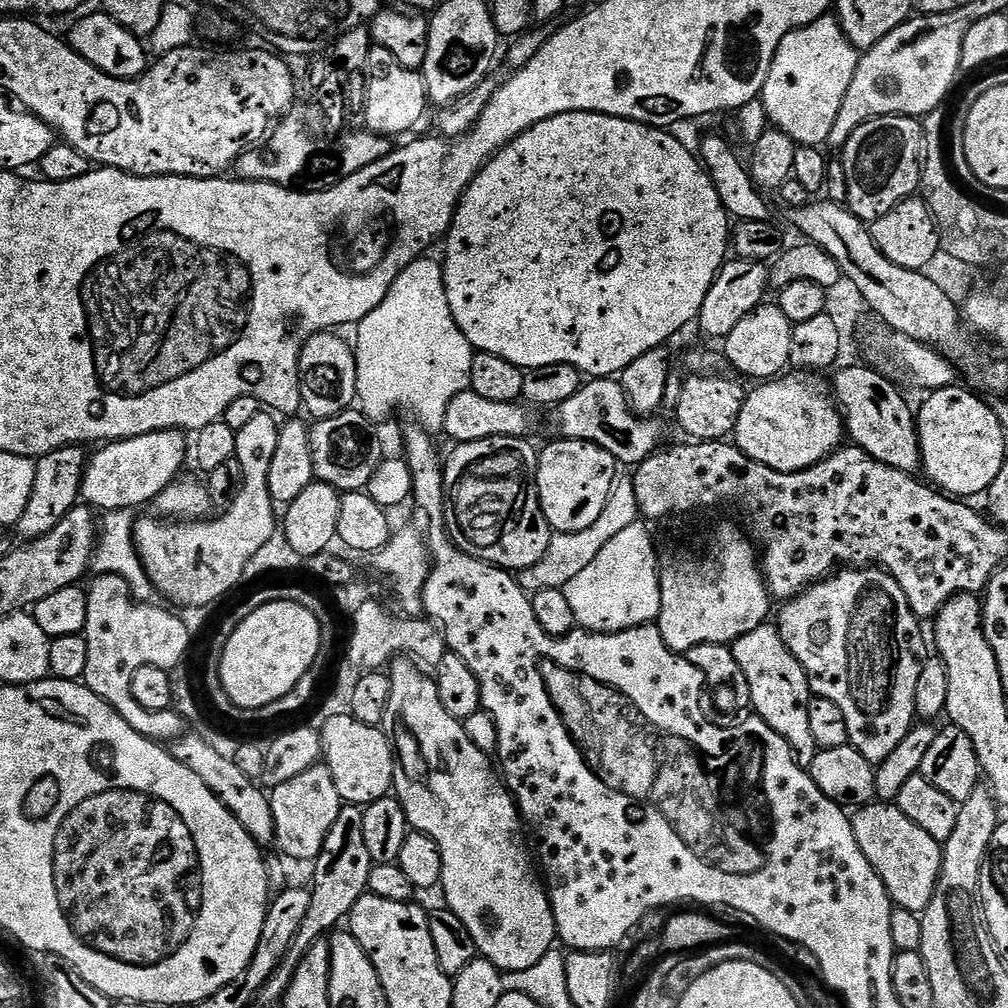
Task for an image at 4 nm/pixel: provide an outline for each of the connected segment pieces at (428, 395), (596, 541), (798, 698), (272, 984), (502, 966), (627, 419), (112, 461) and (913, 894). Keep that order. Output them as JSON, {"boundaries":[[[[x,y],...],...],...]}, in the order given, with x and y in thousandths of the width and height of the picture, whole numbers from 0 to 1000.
{"boundaries":[[[[418,256],[404,262],[385,285],[380,300],[352,322],[353,396],[361,412],[370,419],[381,417],[392,409],[406,409],[422,429],[433,431],[440,424],[446,399],[454,395],[454,391],[465,388],[470,346],[462,331],[458,331],[454,319],[450,319],[450,312],[442,296],[438,259],[425,257]]],[[[612,475],[605,494],[601,498],[601,506],[593,510],[593,518],[589,518],[589,522],[581,522],[581,526],[572,528],[549,530],[546,534],[546,542],[542,542],[542,550],[538,550],[538,554],[534,554],[530,562],[519,564],[515,568],[514,574],[520,586],[531,589],[543,583],[560,584],[565,577],[565,573],[570,573],[576,565],[581,565],[581,562],[585,562],[585,558],[589,558],[589,550],[593,550],[593,546],[597,546],[597,542],[601,542],[601,538],[609,534],[609,530],[621,526],[621,522],[632,519],[634,512],[635,503],[633,494],[629,494],[629,482],[626,475]]],[[[760,617],[752,621],[752,625],[744,625],[744,629],[729,635],[725,644],[734,662],[735,672],[742,679],[742,692],[749,709],[758,713],[776,732],[780,732],[791,756],[797,762],[805,763],[812,745],[808,736],[808,727],[804,724],[804,696],[808,692],[808,688],[802,676],[802,666],[794,660],[792,653],[788,653],[788,649],[784,649],[780,637],[776,637],[773,622],[766,620],[765,623],[765,618]]],[[[341,800],[338,801],[331,819],[327,819],[327,827],[323,827],[323,835],[312,854],[313,866],[310,869],[311,878],[309,877],[308,881],[308,903],[300,914],[284,950],[280,950],[276,962],[272,962],[264,978],[260,978],[256,989],[259,997],[277,997],[281,993],[284,982],[292,970],[292,964],[296,962],[296,954],[300,954],[304,942],[308,942],[308,938],[312,938],[313,933],[328,926],[334,919],[340,918],[349,905],[351,895],[355,895],[355,891],[359,891],[365,885],[365,872],[371,858],[367,851],[367,843],[363,843],[363,827],[359,827],[360,811],[360,805],[356,801]]],[[[405,653],[394,654],[388,660],[387,696],[380,717],[382,723],[389,722],[387,733],[394,761],[391,789],[400,800],[406,818],[435,835],[438,847],[436,880],[440,881],[439,896],[458,911],[462,923],[466,923],[466,931],[470,931],[473,945],[497,965],[526,962],[530,954],[549,943],[554,930],[548,896],[544,894],[529,850],[528,853],[524,850],[524,841],[520,838],[522,825],[518,820],[516,803],[512,801],[512,791],[505,786],[490,758],[488,763],[485,747],[474,744],[474,740],[462,732],[459,717],[442,708],[442,700],[438,700],[438,692],[435,692],[432,674],[428,670],[420,671],[408,654],[401,654]]],[[[587,375],[576,380],[573,391],[551,402],[546,412],[548,414],[544,421],[552,428],[551,432],[555,436],[592,440],[616,461],[633,461],[656,443],[654,416],[632,413],[623,401],[618,383],[611,375]]],[[[167,426],[165,428],[151,428],[149,431],[145,432],[139,432],[139,433],[132,433],[129,436],[120,437],[120,438],[110,438],[109,439],[106,439],[105,441],[102,441],[100,444],[101,446],[97,447],[92,453],[91,451],[88,453],[88,456],[86,457],[86,460],[84,461],[83,465],[83,472],[82,472],[82,478],[79,480],[79,489],[80,489],[80,495],[90,503],[93,503],[94,505],[100,506],[101,504],[103,508],[108,507],[115,507],[117,505],[138,505],[137,502],[141,502],[145,499],[147,501],[149,499],[152,499],[154,497],[154,494],[165,484],[166,481],[171,480],[175,475],[176,472],[179,470],[177,469],[182,460],[183,456],[185,454],[185,446],[187,444],[188,447],[188,439],[187,442],[185,440],[185,435],[186,433],[180,426]]],[[[866,796],[850,802],[844,815],[847,831],[855,847],[859,847],[859,855],[863,855],[871,871],[875,871],[886,898],[900,905],[916,907],[933,870],[937,850],[935,838],[923,831],[919,823],[907,819],[907,815],[903,815],[903,812],[899,812],[899,808],[885,796]]]]}

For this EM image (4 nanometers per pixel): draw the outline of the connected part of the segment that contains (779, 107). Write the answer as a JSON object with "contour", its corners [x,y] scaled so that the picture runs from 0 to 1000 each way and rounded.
{"contour":[[[825,14],[780,34],[768,54],[756,92],[765,126],[780,132],[791,144],[816,144],[823,129],[827,129],[827,117],[831,117],[835,97],[839,97],[839,89],[847,81],[853,57],[854,53],[839,38],[832,20]]]}

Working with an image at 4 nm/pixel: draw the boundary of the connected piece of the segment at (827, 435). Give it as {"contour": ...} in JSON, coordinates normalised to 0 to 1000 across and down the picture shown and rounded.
{"contour":[[[767,375],[761,379],[751,380],[747,384],[750,386],[739,392],[738,402],[730,420],[728,439],[748,458],[764,462],[764,466],[795,468],[815,458],[838,439],[837,414],[833,412],[826,394],[820,388],[813,389],[808,382],[801,381],[798,377],[778,376]]]}

